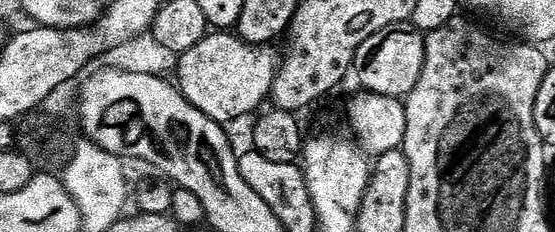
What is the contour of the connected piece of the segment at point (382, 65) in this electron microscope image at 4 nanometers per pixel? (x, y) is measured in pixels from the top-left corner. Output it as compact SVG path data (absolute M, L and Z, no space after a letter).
M410 23L390 25L386 29L375 29L367 32L359 40L354 50L353 76L358 76L358 81L363 90L376 95L388 95L389 97L405 98L415 86L421 69L424 65L426 53L426 41L423 34L414 28Z

